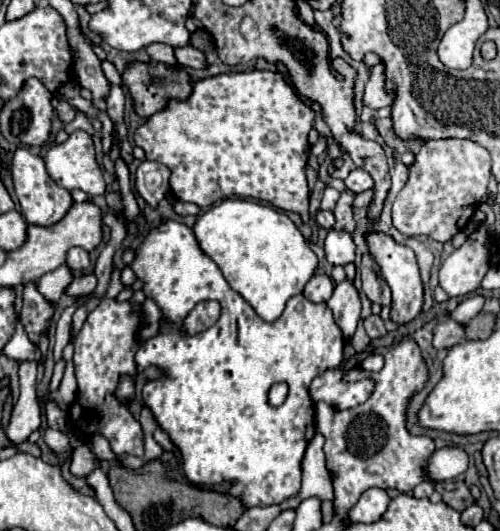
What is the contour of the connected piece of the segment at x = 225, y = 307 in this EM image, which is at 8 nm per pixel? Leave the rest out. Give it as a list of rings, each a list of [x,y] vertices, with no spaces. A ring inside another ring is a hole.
[[[161,218],[143,238],[129,266],[143,282],[145,296],[153,298],[163,314],[157,336],[143,342],[135,352],[137,372],[149,366],[161,370],[157,380],[145,380],[141,388],[143,402],[153,412],[155,422],[179,448],[185,478],[195,486],[229,482],[231,488],[227,494],[241,500],[243,508],[273,506],[297,496],[301,490],[301,460],[307,444],[315,436],[315,404],[309,396],[309,384],[315,376],[337,368],[343,360],[345,342],[327,304],[313,304],[299,294],[287,302],[285,312],[275,322],[261,320],[251,304],[227,284],[219,266],[201,252],[193,228],[175,220]],[[201,300],[217,300],[221,304],[219,320],[199,334],[183,334],[185,316]],[[277,382],[289,384],[289,396],[281,406],[271,406],[267,392]]]

